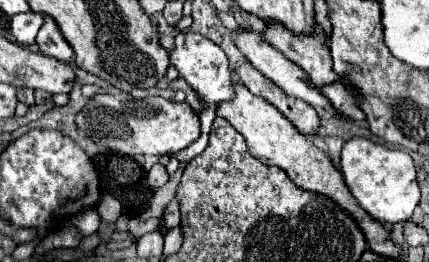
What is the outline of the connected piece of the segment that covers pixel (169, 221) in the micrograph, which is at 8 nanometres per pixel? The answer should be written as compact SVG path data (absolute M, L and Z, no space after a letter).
M176 198L168 204L168 208L164 212L164 224L168 230L180 226L180 206L178 206L178 200Z

